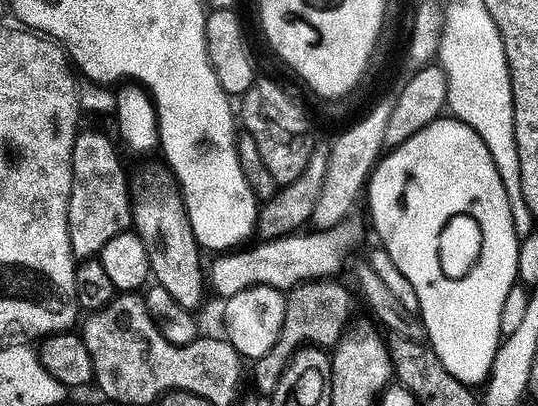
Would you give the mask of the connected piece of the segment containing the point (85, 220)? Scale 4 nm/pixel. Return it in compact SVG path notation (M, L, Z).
M89 130L78 133L75 140L75 152L73 153L73 191L69 201L69 235L71 236L71 248L73 256L78 260L96 259L115 240L115 236L130 233L133 225L134 195L129 192L129 178L125 175L125 166L121 163L121 154L118 143L105 134L96 134Z

